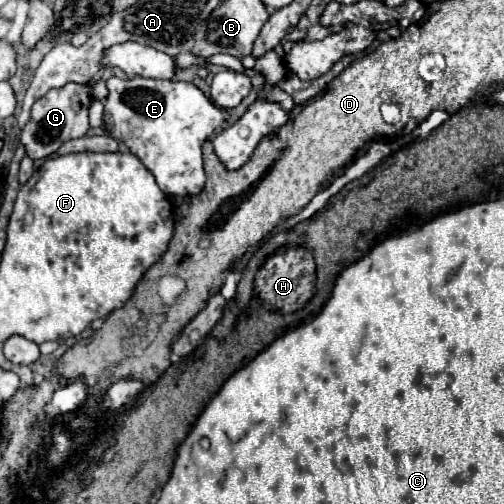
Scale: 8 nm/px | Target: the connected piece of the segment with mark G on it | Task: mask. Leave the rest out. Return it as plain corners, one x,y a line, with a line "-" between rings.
70,83
60,89
48,91
42,99
32,105
30,121
20,133
20,143
26,149
30,159
44,159
58,151
58,147
70,139
84,137
90,129
88,125
88,105
90,105
90,85
76,85

